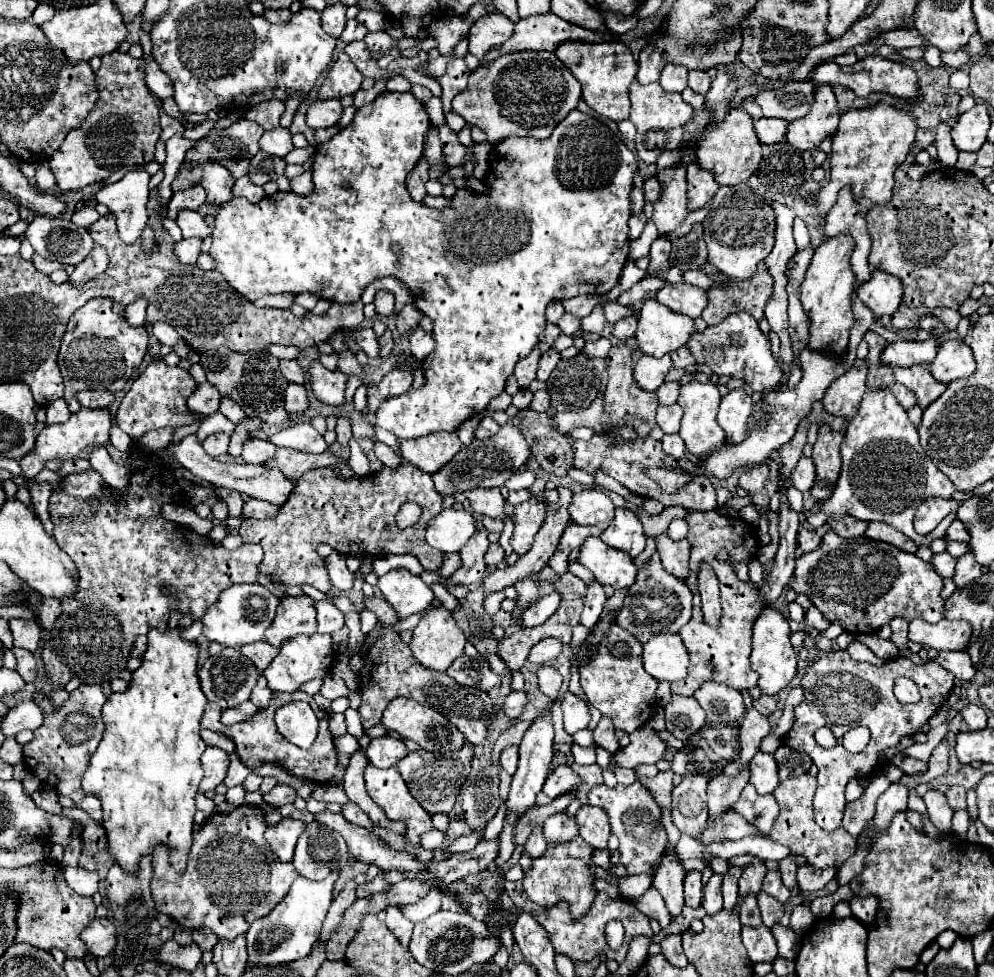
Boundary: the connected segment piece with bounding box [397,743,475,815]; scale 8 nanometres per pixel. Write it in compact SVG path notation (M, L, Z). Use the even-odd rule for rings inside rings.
M463 745L461 749L457 749L455 753L431 753L431 751L409 751L407 757L403 757L403 761L399 761L399 773L405 779L411 795L431 813L449 813L455 805L457 793L461 789L463 783L451 783L455 781L455 777L467 777L469 771L469 763L473 759L473 747L471 745Z

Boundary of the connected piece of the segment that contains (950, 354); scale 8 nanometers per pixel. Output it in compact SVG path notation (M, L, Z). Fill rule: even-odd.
M943 341L939 345L937 357L929 365L931 375L941 383L951 383L955 379L965 379L975 373L975 359L971 347L963 341Z

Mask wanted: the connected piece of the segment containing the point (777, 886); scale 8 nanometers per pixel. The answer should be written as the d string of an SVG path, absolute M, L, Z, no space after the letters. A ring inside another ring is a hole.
M769 869L767 875L765 875L765 881L763 881L763 891L765 893L771 893L775 899L779 899L781 903L787 903L787 899L791 897L789 889L783 885L781 877L779 877L779 871L773 871Z

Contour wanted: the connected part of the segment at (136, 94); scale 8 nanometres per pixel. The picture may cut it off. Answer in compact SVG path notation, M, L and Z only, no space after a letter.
M121 51L107 53L101 57L101 61L99 71L95 73L99 87L99 101L95 109L77 129L69 131L59 151L49 159L49 167L63 191L75 191L105 181L111 173L123 167L153 161L161 127L157 101L145 83L145 61Z

